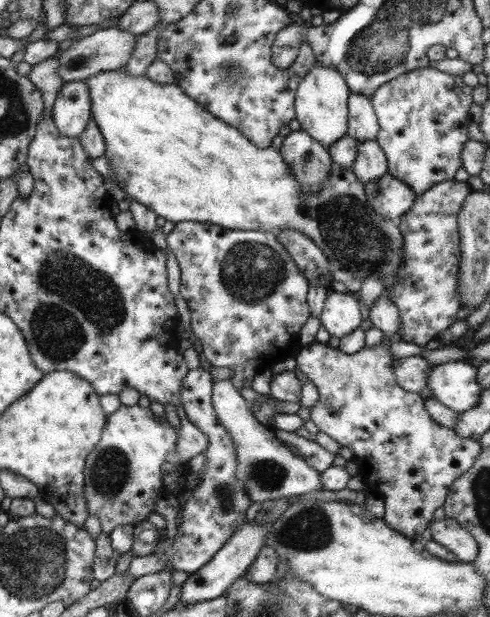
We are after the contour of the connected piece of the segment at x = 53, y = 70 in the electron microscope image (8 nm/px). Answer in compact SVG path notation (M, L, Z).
M49 57L37 64L26 76L42 94L42 117L50 116L53 101L57 91L63 86L63 81L57 74L58 58Z

